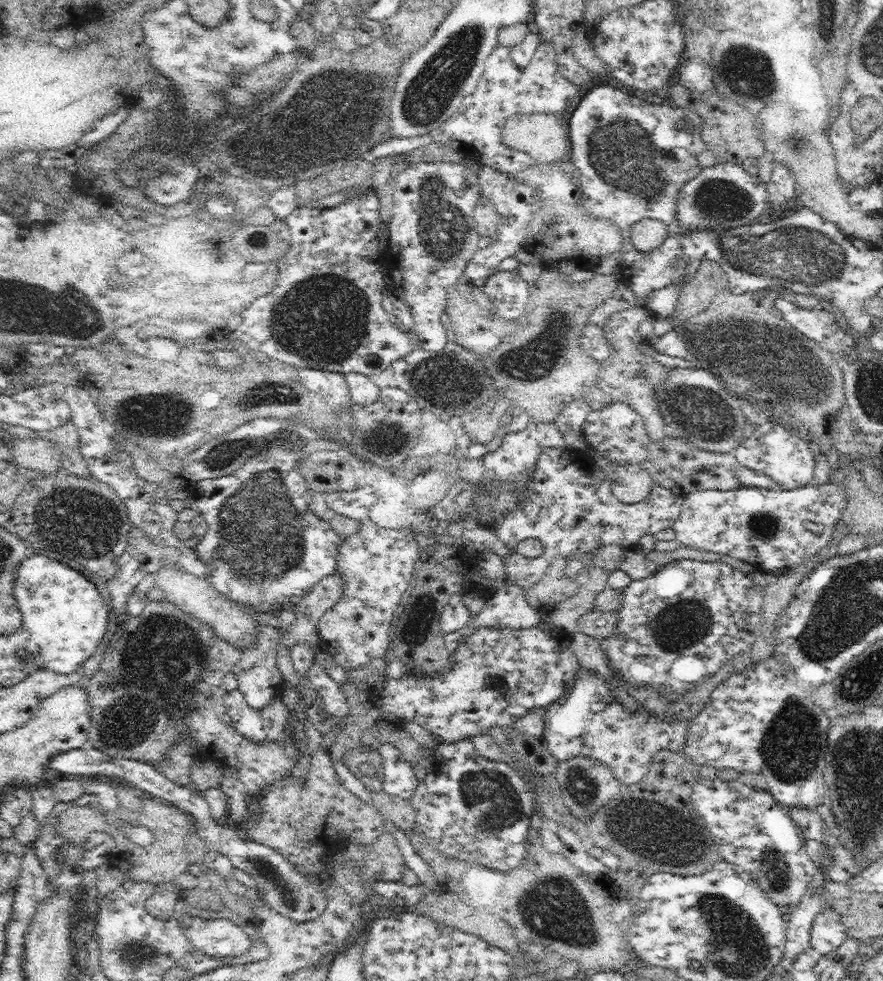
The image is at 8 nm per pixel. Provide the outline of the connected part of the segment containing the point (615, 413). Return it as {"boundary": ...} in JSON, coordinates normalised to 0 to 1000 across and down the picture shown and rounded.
{"boundary":[[[694,409],[680,420],[668,420],[664,432],[659,432],[658,443],[674,466],[685,466],[702,473],[729,471],[736,452],[728,427],[713,414],[701,409]]]}

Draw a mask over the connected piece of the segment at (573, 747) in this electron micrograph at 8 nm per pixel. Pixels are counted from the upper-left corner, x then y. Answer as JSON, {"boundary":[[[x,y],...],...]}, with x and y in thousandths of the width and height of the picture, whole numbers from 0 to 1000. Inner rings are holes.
{"boundary":[[[658,681],[651,689],[648,705],[621,719],[615,741],[615,751],[623,767],[632,777],[647,774],[648,771],[665,771],[678,775],[691,782],[703,799],[725,797],[734,790],[738,770],[750,764],[770,766],[776,756],[778,733],[773,730],[757,736],[757,733],[738,730],[732,721],[719,725],[707,721],[693,708],[693,702],[677,688],[666,687]]]}

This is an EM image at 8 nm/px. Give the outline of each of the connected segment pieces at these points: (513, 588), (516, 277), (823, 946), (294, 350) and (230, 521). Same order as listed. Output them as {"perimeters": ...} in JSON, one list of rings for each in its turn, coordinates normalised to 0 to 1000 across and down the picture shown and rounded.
{"perimeters":[[[[580,591],[573,599],[563,596],[556,612],[547,615],[544,626],[535,629],[533,634],[521,642],[502,647],[506,664],[512,668],[529,648],[546,639],[578,639],[588,643],[607,638],[616,629],[602,620],[593,602]]],[[[586,276],[564,277],[555,280],[549,286],[549,296],[558,306],[562,320],[569,324],[587,324],[591,316],[587,315],[589,304],[598,304],[599,290],[593,286]]],[[[932,927],[923,936],[918,947],[917,970],[925,976],[934,972],[942,972],[945,975],[947,967],[960,956],[956,950],[955,942],[949,938],[951,932],[941,927]]],[[[411,191],[404,201],[394,203],[378,212],[349,212],[336,210],[323,223],[327,230],[327,254],[317,261],[317,277],[313,294],[306,302],[290,304],[274,320],[274,330],[263,338],[265,345],[281,351],[285,357],[294,357],[313,367],[335,371],[344,375],[385,380],[412,382],[426,381],[439,375],[453,364],[467,359],[464,343],[448,334],[433,315],[435,285],[428,249],[435,247],[435,230],[429,221],[426,195]]],[[[324,439],[318,442],[315,449],[310,449],[304,459],[297,459],[294,463],[290,463],[288,467],[279,469],[272,477],[268,477],[263,483],[258,485],[248,485],[243,488],[231,488],[227,491],[222,491],[220,498],[222,499],[222,506],[220,508],[221,516],[228,523],[229,529],[234,533],[236,539],[231,543],[228,549],[221,550],[220,562],[224,564],[224,568],[231,572],[231,574],[238,576],[238,583],[236,587],[239,588],[238,596],[247,602],[249,606],[254,606],[260,612],[267,614],[271,618],[277,620],[281,625],[294,626],[297,624],[315,624],[317,621],[333,622],[334,616],[337,616],[339,611],[344,610],[349,606],[359,593],[362,593],[368,587],[378,585],[382,583],[382,567],[383,560],[387,550],[381,542],[376,540],[376,537],[369,531],[364,531],[360,526],[349,520],[349,515],[352,512],[352,507],[356,504],[356,497],[350,495],[349,490],[342,485],[342,482],[337,480],[341,470],[345,469],[344,456],[349,449],[343,441],[339,439]]]]}

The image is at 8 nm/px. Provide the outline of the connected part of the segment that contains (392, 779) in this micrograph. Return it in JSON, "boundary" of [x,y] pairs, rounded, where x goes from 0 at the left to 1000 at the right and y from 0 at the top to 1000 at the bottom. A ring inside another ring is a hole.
{"boundary":[[[436,756],[428,766],[434,780],[434,806],[463,815],[475,798],[468,781],[444,757]]]}

